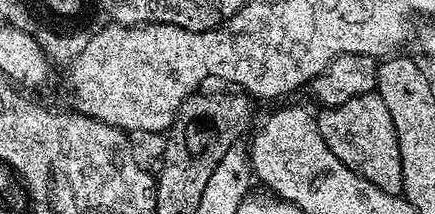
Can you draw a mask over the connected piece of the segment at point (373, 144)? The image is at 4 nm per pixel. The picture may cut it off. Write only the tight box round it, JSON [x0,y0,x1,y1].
[316,92,403,195]

